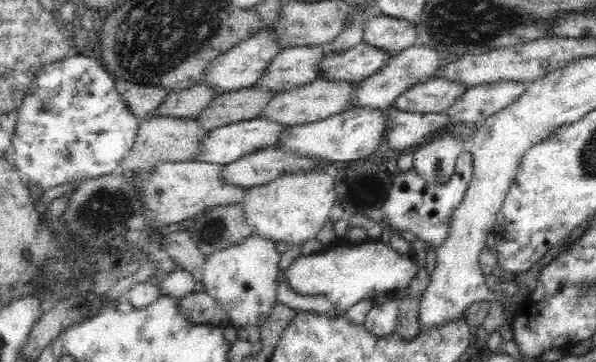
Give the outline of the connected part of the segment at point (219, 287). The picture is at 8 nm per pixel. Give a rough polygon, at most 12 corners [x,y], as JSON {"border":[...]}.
{"border":[[252,234],[206,257],[205,292],[232,325],[274,307],[281,255]]}

